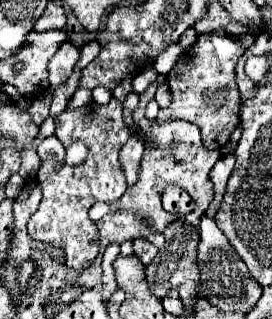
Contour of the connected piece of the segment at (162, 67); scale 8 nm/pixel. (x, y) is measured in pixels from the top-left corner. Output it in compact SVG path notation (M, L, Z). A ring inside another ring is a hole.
M171 44L165 52L161 52L161 56L155 60L153 68L155 68L159 74L163 74L163 76L165 76L165 74L175 66L177 58L181 56L181 52L183 52L183 48L181 48L179 44Z

